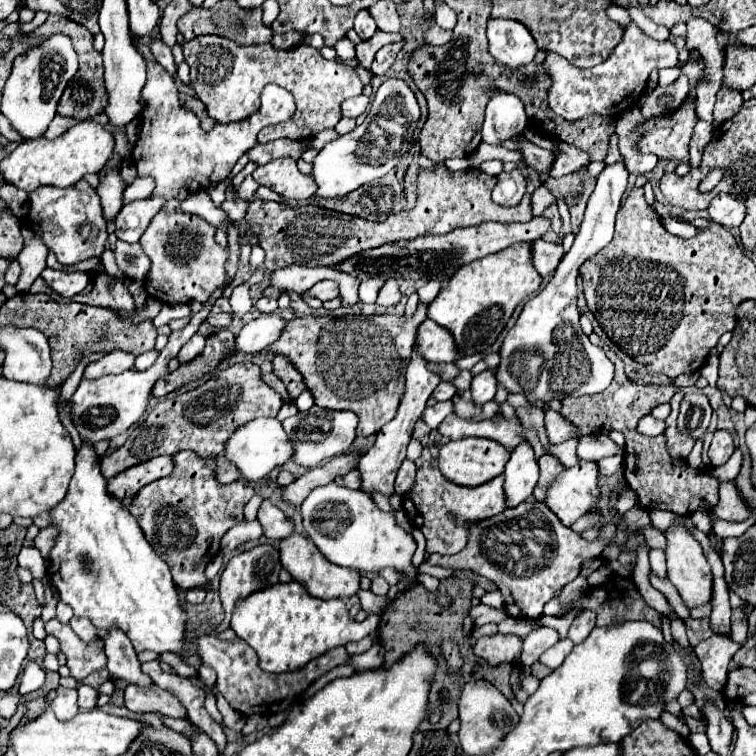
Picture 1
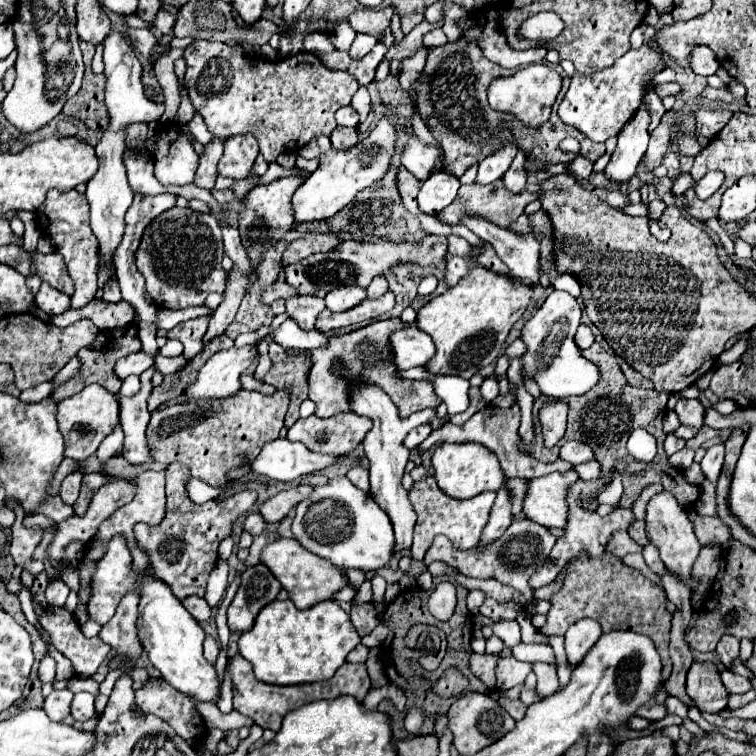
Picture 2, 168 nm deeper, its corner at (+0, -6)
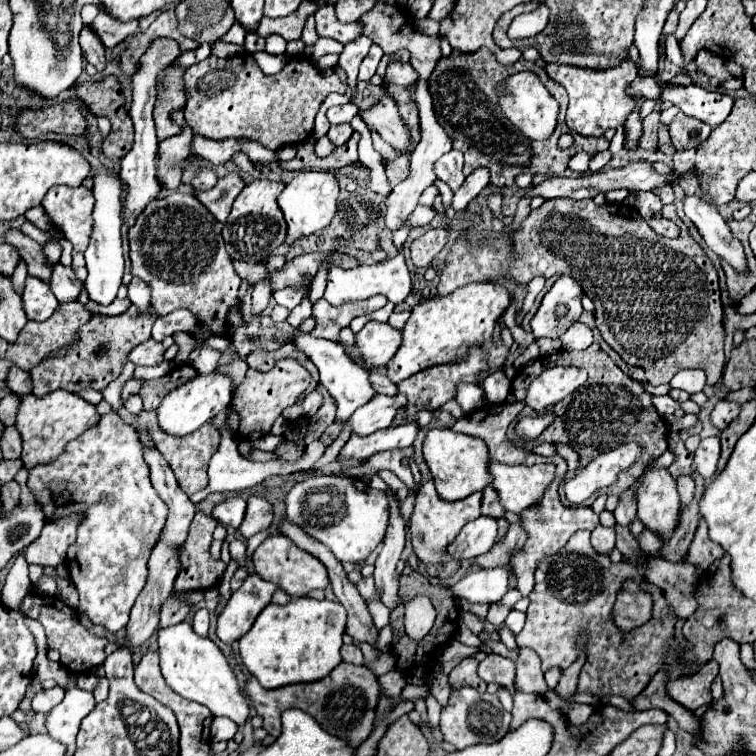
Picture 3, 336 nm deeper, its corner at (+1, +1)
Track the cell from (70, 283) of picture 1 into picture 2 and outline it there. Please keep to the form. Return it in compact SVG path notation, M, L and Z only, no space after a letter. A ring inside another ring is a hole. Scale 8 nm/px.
M42 282L38 294L36 294L36 304L46 312L46 314L62 314L70 308L70 296L52 288L50 284Z

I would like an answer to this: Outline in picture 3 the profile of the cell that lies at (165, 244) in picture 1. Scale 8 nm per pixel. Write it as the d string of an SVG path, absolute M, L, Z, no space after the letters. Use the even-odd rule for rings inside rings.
M173 191L161 199L151 201L151 205L147 205L147 209L143 209L143 213L135 219L135 225L131 225L129 259L131 275L143 279L151 287L151 305L159 315L167 315L175 309L189 309L209 335L229 339L229 349L233 349L235 345L231 341L231 325L227 321L227 315L233 307L241 307L241 299L237 293L241 281L233 269L229 253L225 251L221 229L223 223L217 221L193 195Z

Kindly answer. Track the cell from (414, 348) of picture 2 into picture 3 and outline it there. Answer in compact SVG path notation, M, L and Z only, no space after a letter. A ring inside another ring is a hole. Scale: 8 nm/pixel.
M369 321L357 335L355 345L347 349L349 357L357 361L363 369L383 367L397 353L401 345L401 331L393 329L389 323Z

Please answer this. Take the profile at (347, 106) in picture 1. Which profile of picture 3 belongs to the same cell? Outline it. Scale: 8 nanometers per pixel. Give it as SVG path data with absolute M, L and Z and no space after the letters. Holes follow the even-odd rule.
M345 103L345 105L337 105L337 107L329 107L325 115L331 125L341 125L341 123L349 123L357 115L357 111L359 109L353 103Z

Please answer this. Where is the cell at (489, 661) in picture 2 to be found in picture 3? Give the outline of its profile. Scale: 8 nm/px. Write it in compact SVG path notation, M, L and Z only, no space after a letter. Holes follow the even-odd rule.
M471 657L463 659L463 661L449 673L451 689L459 689L459 687L469 685L469 687L477 689L479 693L485 693L487 683L485 683L483 679L479 679L479 675L477 675L477 665L479 665L479 663L477 663L475 659L471 659Z

